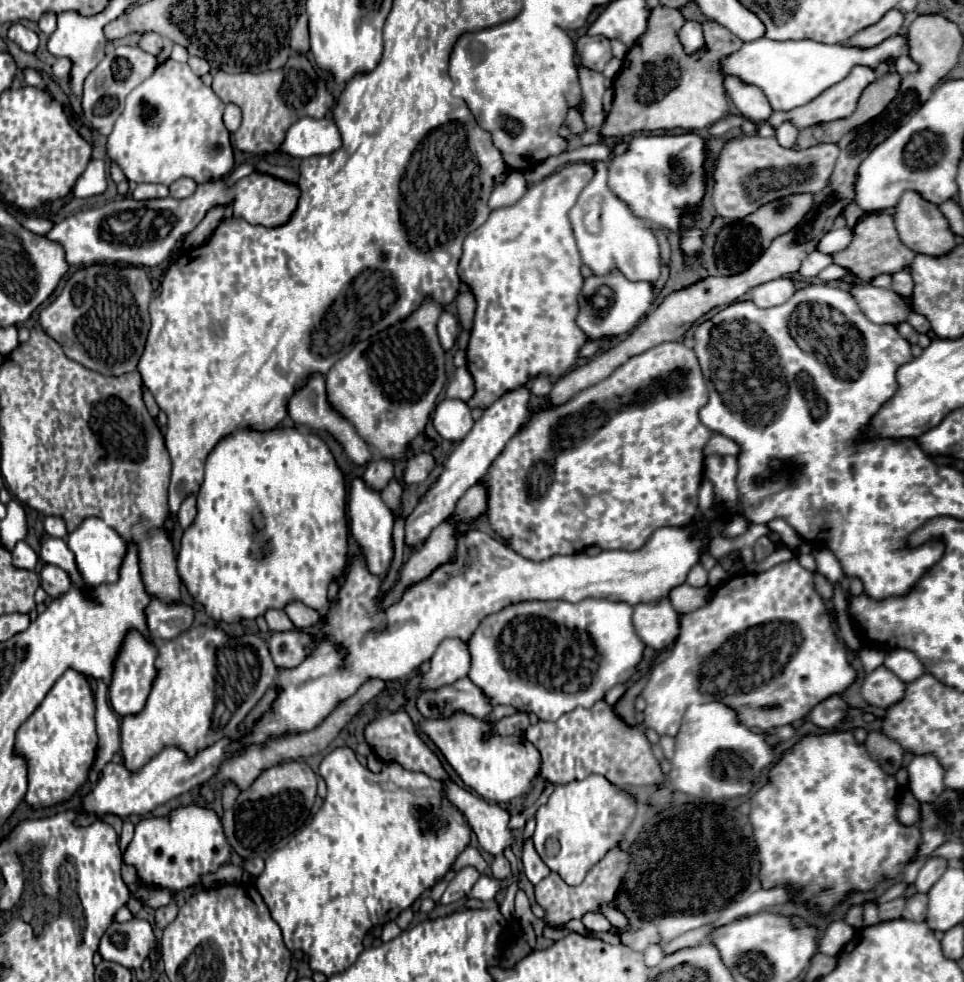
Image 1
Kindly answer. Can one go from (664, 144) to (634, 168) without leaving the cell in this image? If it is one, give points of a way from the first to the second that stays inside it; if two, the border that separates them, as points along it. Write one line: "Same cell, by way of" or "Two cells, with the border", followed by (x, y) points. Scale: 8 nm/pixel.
Same cell, by way of (647, 161)

